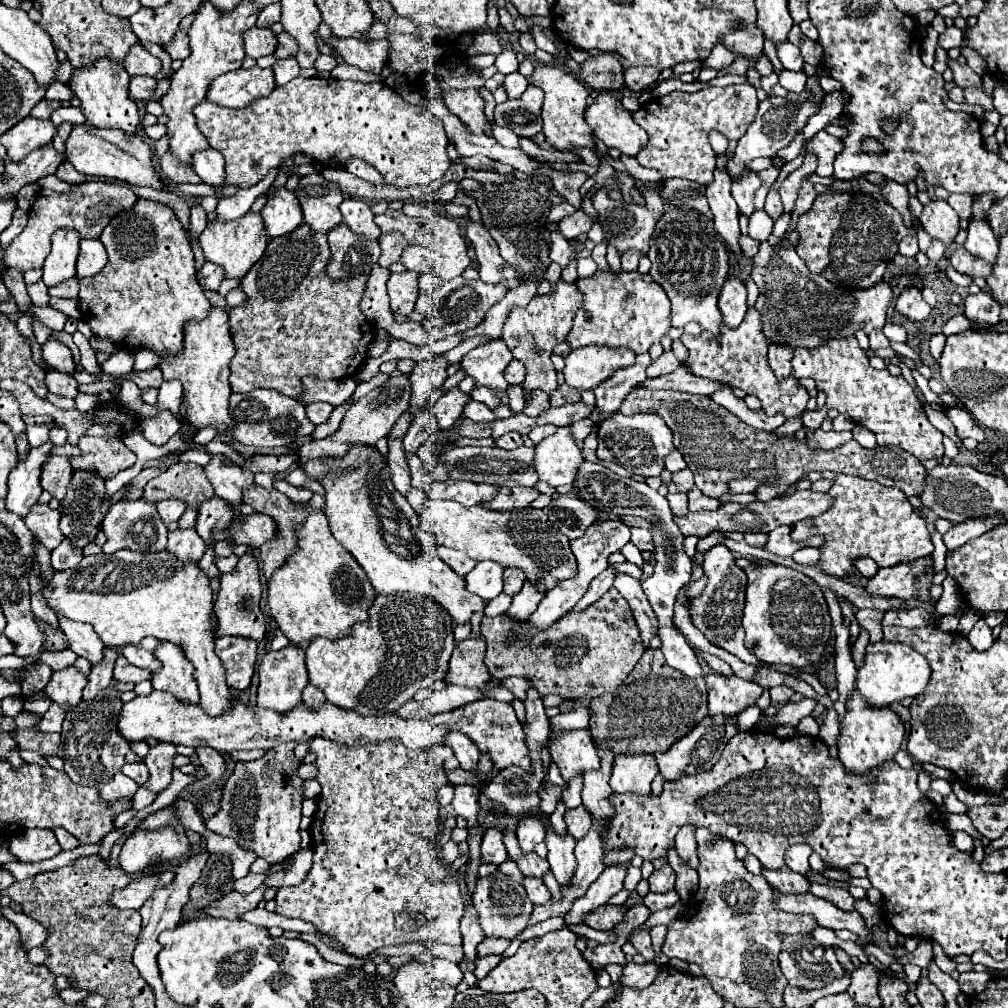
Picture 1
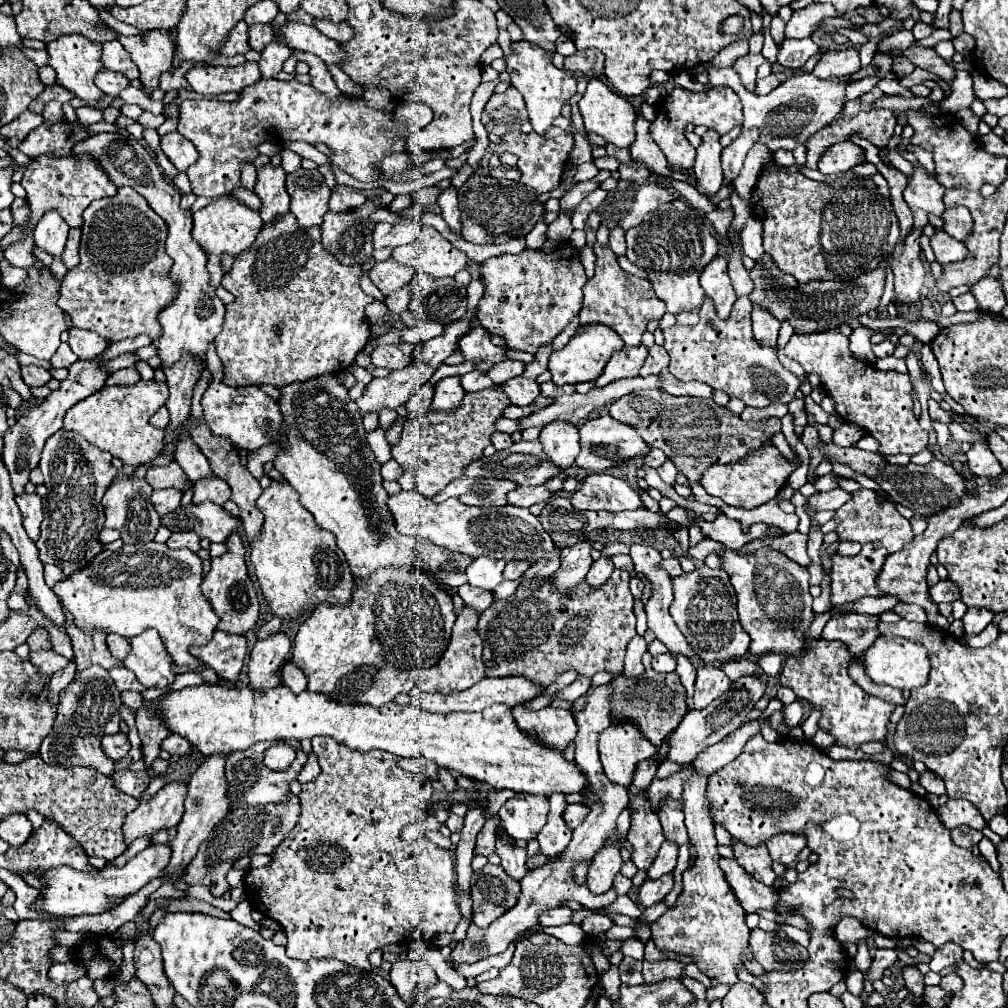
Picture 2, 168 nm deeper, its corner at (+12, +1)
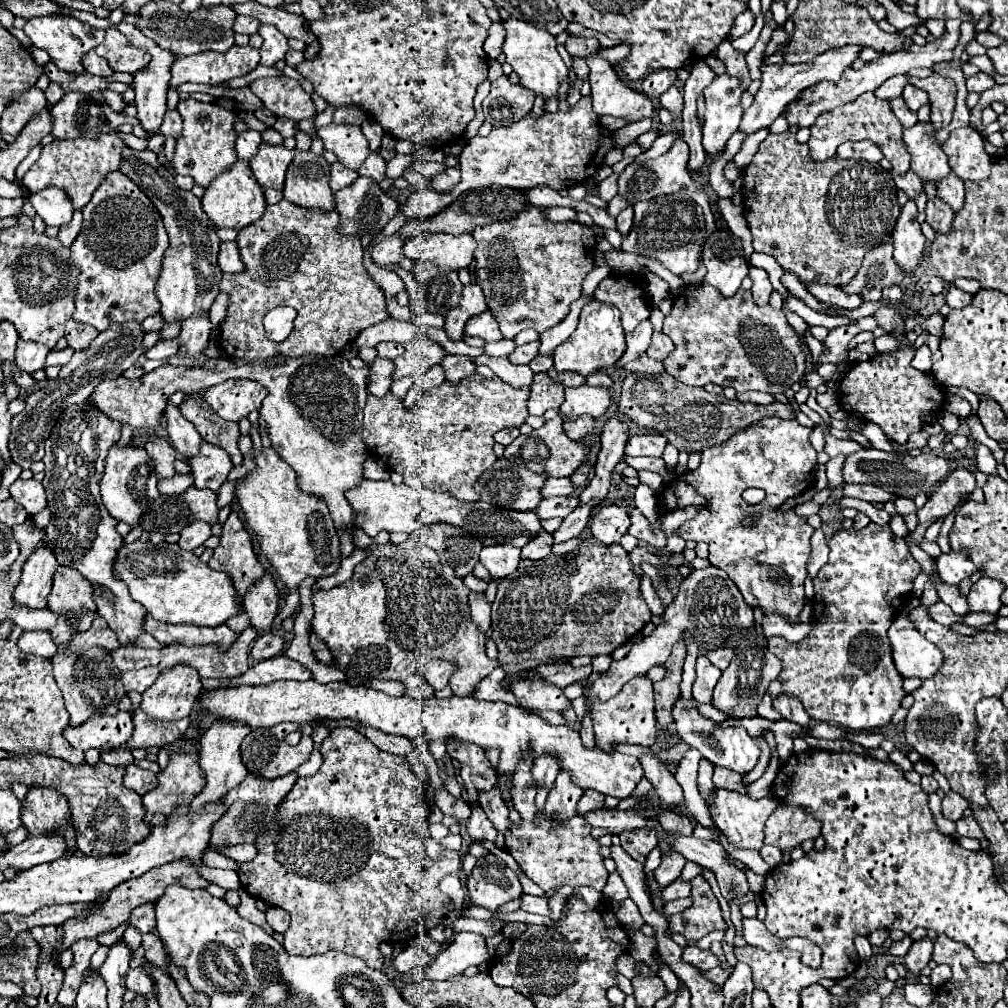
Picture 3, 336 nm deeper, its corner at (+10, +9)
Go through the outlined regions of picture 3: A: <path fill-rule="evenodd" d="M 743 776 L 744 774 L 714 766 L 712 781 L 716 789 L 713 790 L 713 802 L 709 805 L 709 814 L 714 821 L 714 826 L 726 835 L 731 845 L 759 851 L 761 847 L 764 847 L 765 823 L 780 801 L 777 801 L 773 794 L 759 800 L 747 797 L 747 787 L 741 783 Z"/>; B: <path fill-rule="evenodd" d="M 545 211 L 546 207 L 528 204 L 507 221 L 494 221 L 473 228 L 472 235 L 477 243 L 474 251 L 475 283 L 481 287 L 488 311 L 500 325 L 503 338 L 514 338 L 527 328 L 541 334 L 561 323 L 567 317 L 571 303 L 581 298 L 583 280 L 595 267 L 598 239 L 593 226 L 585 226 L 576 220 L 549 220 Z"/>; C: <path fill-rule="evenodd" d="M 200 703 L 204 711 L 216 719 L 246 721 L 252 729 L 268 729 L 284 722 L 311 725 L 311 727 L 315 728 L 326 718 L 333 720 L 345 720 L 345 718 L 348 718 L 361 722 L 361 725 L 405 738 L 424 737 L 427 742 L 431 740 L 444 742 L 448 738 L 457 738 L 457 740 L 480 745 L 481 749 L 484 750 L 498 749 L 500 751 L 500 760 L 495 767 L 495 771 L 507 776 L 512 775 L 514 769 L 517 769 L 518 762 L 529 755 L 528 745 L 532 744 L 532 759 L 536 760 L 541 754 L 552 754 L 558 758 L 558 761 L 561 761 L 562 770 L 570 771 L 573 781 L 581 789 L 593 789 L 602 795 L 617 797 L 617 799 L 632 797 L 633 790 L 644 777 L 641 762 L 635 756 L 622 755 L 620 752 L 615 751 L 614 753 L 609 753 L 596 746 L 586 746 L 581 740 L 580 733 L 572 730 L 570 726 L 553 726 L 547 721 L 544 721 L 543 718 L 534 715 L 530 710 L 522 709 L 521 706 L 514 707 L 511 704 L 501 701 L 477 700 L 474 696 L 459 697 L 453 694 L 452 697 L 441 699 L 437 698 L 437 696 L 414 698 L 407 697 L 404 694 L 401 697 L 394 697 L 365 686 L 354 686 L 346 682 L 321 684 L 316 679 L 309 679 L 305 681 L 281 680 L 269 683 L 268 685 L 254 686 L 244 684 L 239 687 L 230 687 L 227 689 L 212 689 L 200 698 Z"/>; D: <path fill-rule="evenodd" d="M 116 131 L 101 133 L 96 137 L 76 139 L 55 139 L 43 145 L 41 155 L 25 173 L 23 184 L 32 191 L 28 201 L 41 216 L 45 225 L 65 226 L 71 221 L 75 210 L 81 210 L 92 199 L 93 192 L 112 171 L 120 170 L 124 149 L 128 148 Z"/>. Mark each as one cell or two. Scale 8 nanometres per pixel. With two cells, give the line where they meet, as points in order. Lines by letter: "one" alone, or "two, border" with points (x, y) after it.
A: two, border (716, 788), (727, 788), (745, 793)
B: one
C: one
D: two, border (32, 193), (55, 184), (67, 195), (72, 202), (72, 206), (76, 209)

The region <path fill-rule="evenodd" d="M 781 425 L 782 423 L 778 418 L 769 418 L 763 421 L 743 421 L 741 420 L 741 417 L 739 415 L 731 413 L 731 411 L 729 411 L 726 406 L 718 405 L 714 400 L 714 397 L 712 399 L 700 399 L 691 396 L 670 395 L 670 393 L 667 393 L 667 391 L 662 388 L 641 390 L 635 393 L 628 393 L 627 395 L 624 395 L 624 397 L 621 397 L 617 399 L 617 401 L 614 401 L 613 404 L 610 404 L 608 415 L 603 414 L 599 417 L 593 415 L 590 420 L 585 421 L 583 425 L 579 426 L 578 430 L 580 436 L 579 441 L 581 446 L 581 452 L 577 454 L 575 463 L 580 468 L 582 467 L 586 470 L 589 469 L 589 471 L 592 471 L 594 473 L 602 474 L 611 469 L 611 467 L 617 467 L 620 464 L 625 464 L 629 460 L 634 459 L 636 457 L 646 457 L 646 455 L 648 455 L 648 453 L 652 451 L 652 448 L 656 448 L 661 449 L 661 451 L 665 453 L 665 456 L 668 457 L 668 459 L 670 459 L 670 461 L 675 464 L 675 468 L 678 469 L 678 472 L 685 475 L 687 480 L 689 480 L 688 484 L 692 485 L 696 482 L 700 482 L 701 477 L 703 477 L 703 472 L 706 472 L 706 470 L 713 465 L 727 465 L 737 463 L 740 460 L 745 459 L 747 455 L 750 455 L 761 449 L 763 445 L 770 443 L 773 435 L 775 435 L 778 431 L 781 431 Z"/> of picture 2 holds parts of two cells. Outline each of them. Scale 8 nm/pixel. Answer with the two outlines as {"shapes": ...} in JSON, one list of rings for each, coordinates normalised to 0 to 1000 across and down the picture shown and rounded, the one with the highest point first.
{"shapes":[[[[659,386],[636,387],[623,390],[609,398],[604,403],[604,413],[612,418],[631,422],[634,432],[638,434],[646,444],[656,445],[660,452],[670,460],[674,469],[680,471],[685,481],[694,478],[697,468],[707,461],[721,461],[731,459],[765,438],[765,435],[775,428],[774,416],[763,415],[757,418],[737,418],[733,412],[725,410],[720,403],[710,400],[706,396],[694,396],[686,393],[665,392]]],[[[598,411],[594,414],[588,412],[585,417],[574,423],[573,427],[576,448],[572,450],[570,459],[573,463],[584,465],[589,469],[597,470],[606,463],[620,460],[631,453],[641,453],[647,447],[644,439],[641,439],[638,434],[634,432],[631,422],[612,418],[604,411]]]]}

